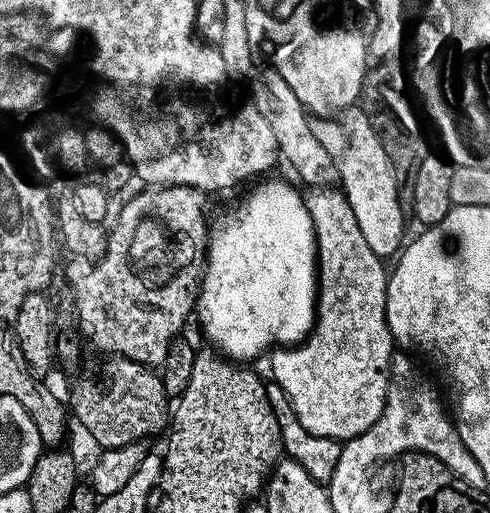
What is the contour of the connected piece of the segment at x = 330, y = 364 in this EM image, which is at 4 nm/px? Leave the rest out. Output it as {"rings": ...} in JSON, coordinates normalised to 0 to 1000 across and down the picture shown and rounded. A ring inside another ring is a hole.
{"rings":[[[639,365],[620,378],[622,404],[635,423],[639,437],[639,458],[647,468],[647,591],[643,596],[643,624],[639,639],[631,643],[629,655],[620,665],[598,673],[596,676],[565,676],[555,682],[557,698],[549,704],[549,719],[555,741],[569,747],[569,754],[582,766],[594,766],[602,774],[602,739],[614,739],[614,778],[606,778],[606,786],[614,789],[614,805],[606,811],[610,825],[618,825],[618,832],[627,832],[627,840],[635,840],[635,848],[651,848],[653,852],[673,852],[692,862],[708,862],[720,852],[731,852],[741,840],[749,840],[749,832],[757,832],[765,825],[765,817],[773,817],[773,809],[786,791],[786,772],[790,770],[790,754],[794,752],[794,694],[806,686],[806,667],[798,645],[786,628],[786,569],[794,558],[794,542],[790,538],[790,517],[780,503],[765,497],[765,489],[757,489],[757,481],[749,481],[749,466],[741,466],[741,450],[733,450],[733,433],[724,429],[724,411],[716,411],[716,396],[704,384],[702,374],[688,365]],[[598,719],[614,723],[614,731],[606,731],[598,739]]]}

